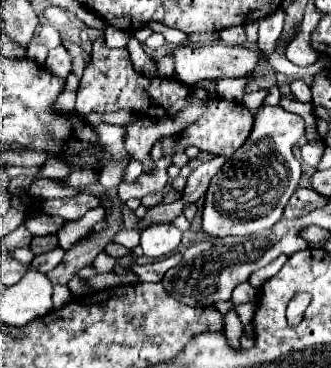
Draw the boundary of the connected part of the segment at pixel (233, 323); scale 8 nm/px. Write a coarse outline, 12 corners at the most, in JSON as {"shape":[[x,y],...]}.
{"shape":[[235,312],[225,316],[225,330],[229,342],[239,348],[243,324]]}

